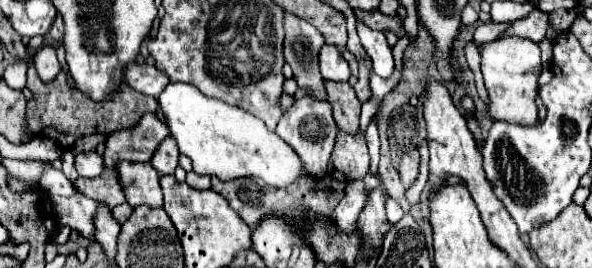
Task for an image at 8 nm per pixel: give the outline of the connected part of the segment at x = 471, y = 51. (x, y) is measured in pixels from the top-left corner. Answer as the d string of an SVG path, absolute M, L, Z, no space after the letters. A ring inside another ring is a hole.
M474 41L466 43L464 47L464 55L466 55L466 61L468 61L468 67L472 69L474 77L476 77L476 89L478 89L478 95L488 101L488 93L484 89L484 83L482 83L482 73L480 73L480 53L478 53L478 47Z

